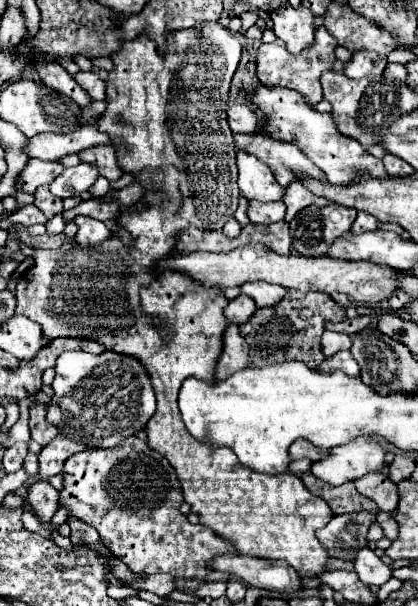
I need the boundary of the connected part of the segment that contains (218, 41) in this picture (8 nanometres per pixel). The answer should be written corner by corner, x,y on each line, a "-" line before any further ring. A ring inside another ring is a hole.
220,22
168,32
166,48
162,52
158,52
158,44
146,34
120,44
120,50
110,56
114,70
110,70
106,78
106,112
100,116
96,128
112,136
118,166
122,172
132,174
134,182
144,188
144,198
134,206
134,210
126,210
116,218
116,222
130,232
132,244
122,244
122,240
114,234
110,240
88,248
88,266
64,262
64,256
58,250
38,250
34,266
22,276
26,288
16,288
16,314
38,322
48,340
68,336
86,338
104,344
106,350
120,352
142,362
156,394
156,412
144,428
148,434
148,446
168,458
182,484
184,502
192,506
192,512
200,516
200,522
230,540
246,556
254,554
268,560
280,558
286,560
300,576
316,576
324,572
328,554
314,532
330,522
330,506
322,498
310,494
302,486
302,480
294,474
260,474
240,464
236,454
226,446
212,450
208,442
196,442
196,438
188,434
178,410
178,390
186,378
194,376
204,382
216,382
214,372
216,358
220,358
220,338
224,338
224,326
228,326
222,310
228,304
228,298
222,290
204,288
188,274
168,268
158,272
158,264
176,254
174,246
180,230
190,224
202,230
220,230
238,208
240,190
236,184
236,148
234,134
226,120
226,106
230,80
240,62
240,50
238,38

